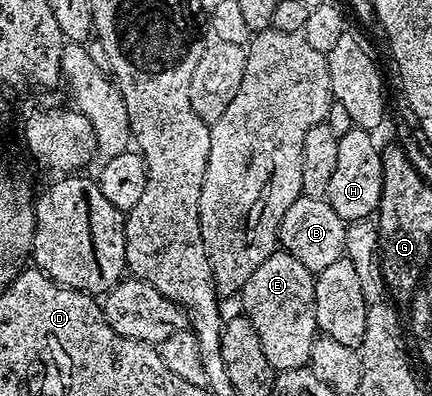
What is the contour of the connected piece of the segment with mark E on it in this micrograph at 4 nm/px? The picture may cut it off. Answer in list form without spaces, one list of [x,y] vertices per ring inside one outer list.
[[[283,248],[262,260],[262,264],[254,268],[254,276],[246,280],[242,291],[242,313],[250,320],[250,324],[254,324],[258,340],[262,340],[266,360],[270,360],[272,369],[277,372],[302,368],[312,361],[312,346],[318,337],[315,287],[313,271],[308,270],[302,260],[287,254]]]

